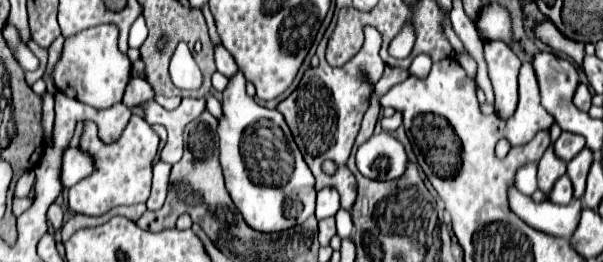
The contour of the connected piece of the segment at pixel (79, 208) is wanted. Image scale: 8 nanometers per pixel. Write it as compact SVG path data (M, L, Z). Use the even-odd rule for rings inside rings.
M140 116L130 118L120 140L116 140L114 144L104 144L98 138L98 126L94 122L86 122L80 148L96 158L96 170L68 190L70 210L76 214L100 216L114 206L130 206L146 202L150 196L152 160L158 154L158 144L160 144L158 134L154 134L154 130Z

